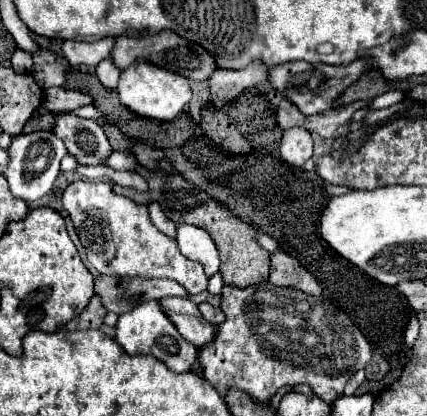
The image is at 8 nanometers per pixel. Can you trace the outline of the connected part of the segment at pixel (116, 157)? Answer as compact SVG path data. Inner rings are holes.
M114 151L105 162L103 166L111 168L115 171L126 171L130 173L135 172L137 161L134 155L128 151L118 152Z

